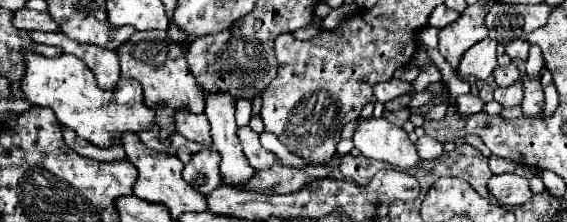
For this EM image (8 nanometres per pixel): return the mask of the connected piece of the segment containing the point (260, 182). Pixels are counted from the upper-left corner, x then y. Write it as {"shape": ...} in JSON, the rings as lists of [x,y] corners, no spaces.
{"shape":[[[279,162],[271,170],[255,172],[253,180],[249,180],[245,190],[265,192],[265,194],[291,194],[291,192],[305,188],[305,184],[309,184],[309,180],[325,178],[325,176],[329,176],[327,166],[309,164],[305,170],[293,170]]]}

